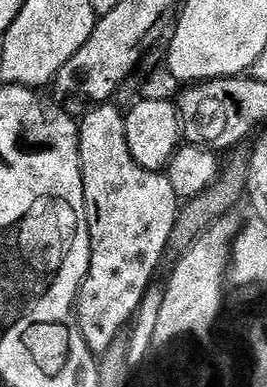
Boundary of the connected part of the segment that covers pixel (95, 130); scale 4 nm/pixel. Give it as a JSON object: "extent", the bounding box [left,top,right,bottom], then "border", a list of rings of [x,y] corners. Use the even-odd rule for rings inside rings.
{"extent":[76,104,182,355],"border":[[[114,104],[93,105],[78,121],[80,170],[90,235],[90,267],[86,279],[80,284],[80,296],[76,298],[76,323],[89,351],[94,355],[104,353],[115,337],[125,332],[138,313],[143,297],[153,284],[152,276],[156,268],[162,265],[176,215],[182,206],[168,176],[163,172],[146,171],[136,162],[134,155],[130,155],[130,145],[126,143],[125,114],[122,109],[120,113],[119,107]]]}

